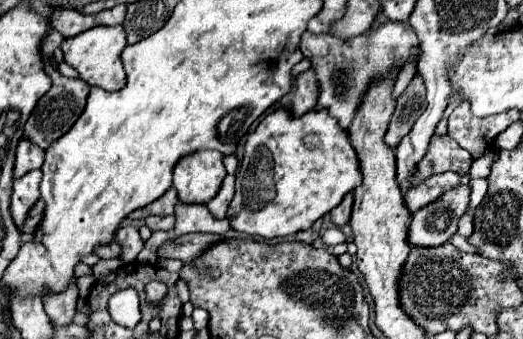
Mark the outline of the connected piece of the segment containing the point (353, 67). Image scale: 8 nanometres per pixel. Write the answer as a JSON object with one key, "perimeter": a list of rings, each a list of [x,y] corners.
{"perimeter":[[[385,22],[379,28],[365,32],[349,42],[339,42],[337,38],[329,38],[325,34],[303,34],[303,54],[311,58],[311,66],[317,70],[321,94],[315,108],[327,108],[331,116],[339,120],[343,128],[349,128],[355,110],[361,104],[363,92],[367,90],[371,78],[381,78],[387,74],[393,64],[403,66],[413,48],[419,46],[419,40],[413,30],[407,30],[403,24]]]}

